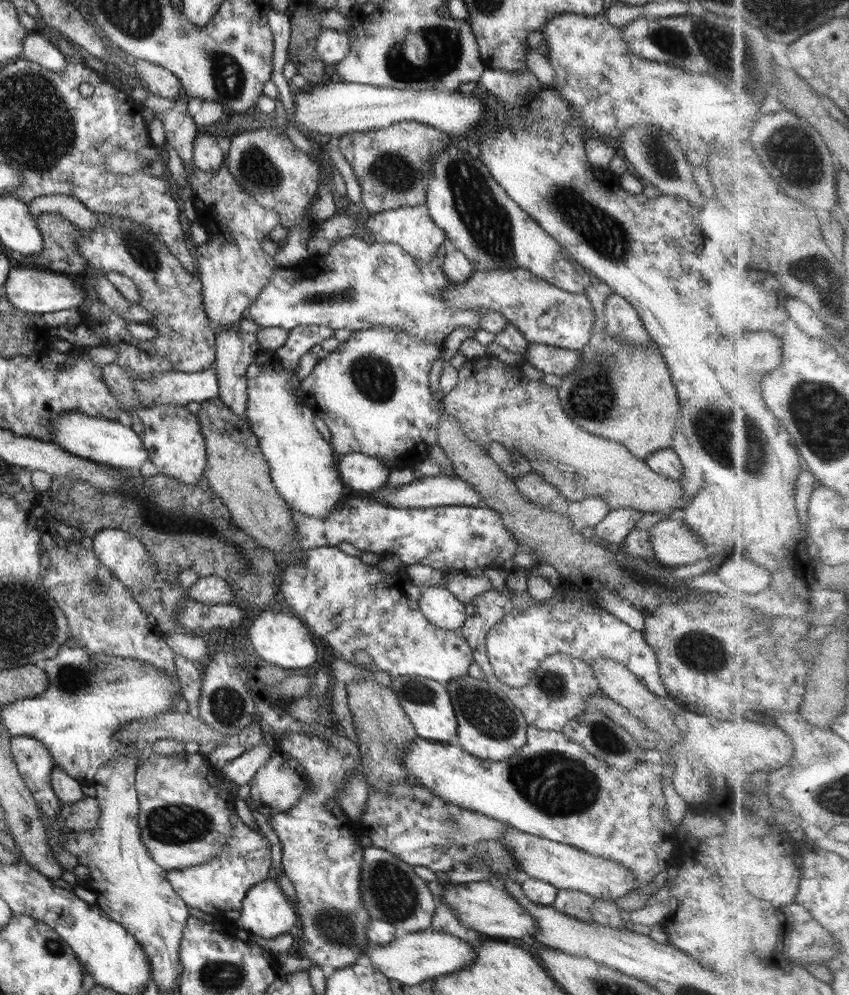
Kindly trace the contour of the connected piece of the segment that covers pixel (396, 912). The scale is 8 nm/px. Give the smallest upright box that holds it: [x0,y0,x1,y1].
[362,845,440,933]

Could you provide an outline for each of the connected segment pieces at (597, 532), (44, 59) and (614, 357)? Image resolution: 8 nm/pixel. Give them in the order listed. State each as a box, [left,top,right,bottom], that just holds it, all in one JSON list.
[[593,508,642,547],[21,30,67,72],[557,281,680,461]]

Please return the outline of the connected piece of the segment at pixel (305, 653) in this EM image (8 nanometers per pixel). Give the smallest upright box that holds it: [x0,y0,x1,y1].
[248,610,318,669]

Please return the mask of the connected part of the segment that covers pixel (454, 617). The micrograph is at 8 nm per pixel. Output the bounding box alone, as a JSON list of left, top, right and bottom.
[418,586,469,631]

